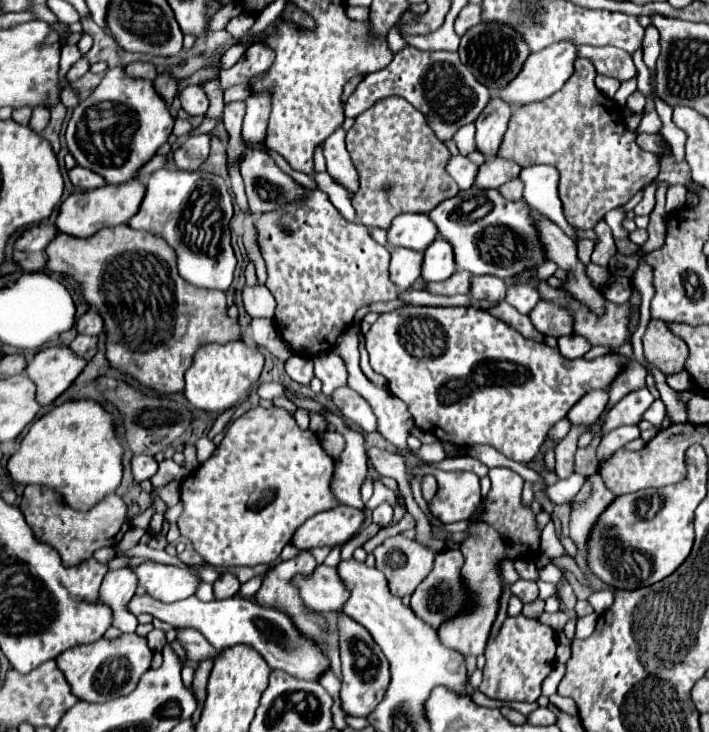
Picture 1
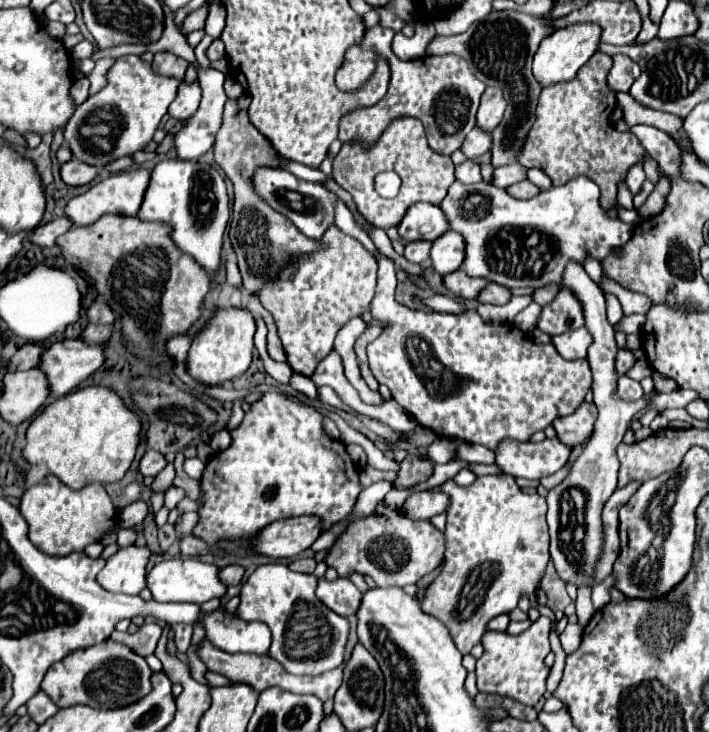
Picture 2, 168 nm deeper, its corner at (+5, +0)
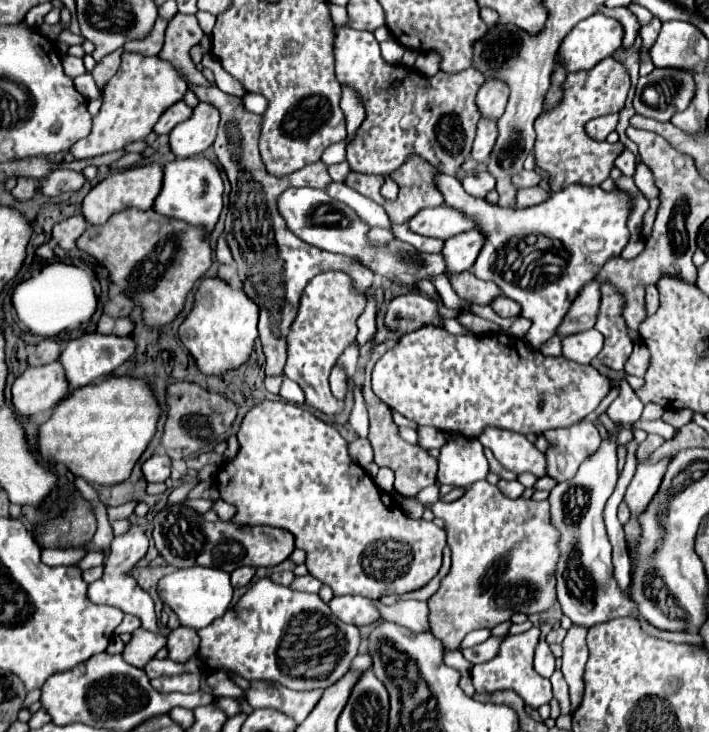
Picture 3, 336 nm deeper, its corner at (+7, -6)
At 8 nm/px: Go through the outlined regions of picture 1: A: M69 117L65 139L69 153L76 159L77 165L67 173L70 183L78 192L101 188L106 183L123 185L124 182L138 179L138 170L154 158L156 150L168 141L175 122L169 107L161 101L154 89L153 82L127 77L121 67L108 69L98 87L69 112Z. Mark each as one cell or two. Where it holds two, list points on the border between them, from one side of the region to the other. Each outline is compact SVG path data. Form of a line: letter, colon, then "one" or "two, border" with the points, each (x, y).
A: two, border (77, 165), (92, 169), (107, 182)

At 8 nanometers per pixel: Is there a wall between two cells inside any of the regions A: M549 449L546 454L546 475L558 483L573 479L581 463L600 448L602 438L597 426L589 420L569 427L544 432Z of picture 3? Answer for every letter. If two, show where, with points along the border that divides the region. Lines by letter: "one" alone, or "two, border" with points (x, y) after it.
A: one

